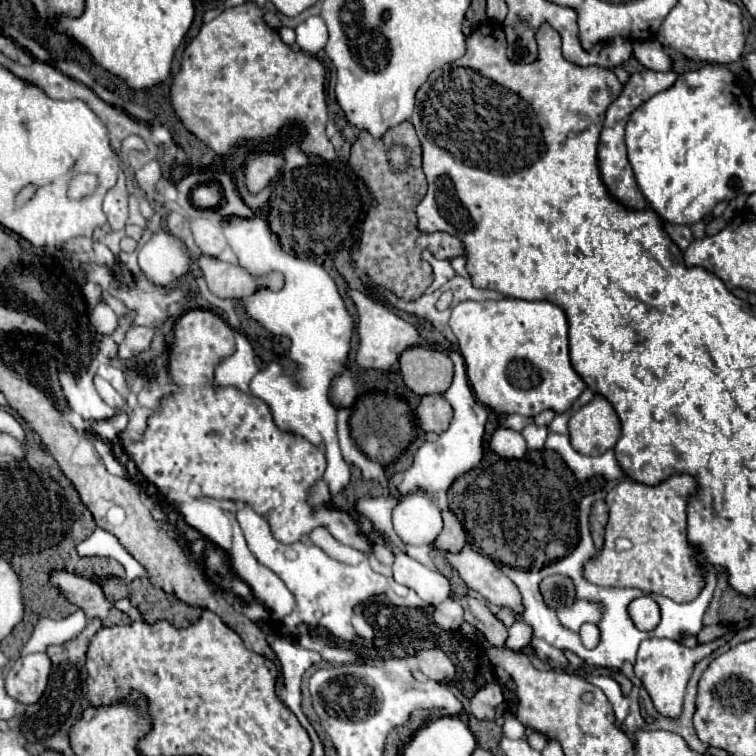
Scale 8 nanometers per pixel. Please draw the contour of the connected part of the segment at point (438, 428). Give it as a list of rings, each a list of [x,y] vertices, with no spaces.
[[[428,394],[422,396],[422,402],[416,408],[416,418],[424,432],[442,434],[450,426],[452,406],[442,394]]]

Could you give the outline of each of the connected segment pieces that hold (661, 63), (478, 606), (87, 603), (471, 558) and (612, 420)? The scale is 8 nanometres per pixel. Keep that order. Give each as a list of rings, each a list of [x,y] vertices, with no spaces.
[[[644,40],[634,42],[634,58],[642,62],[646,68],[656,72],[668,72],[674,70],[670,56],[664,52],[662,44],[658,40]]]
[[[458,598],[458,602],[464,606],[464,620],[474,624],[484,634],[484,640],[488,644],[492,644],[494,648],[502,648],[506,638],[508,638],[508,630],[486,608],[486,604],[482,600],[476,600],[476,598]]]
[[[52,572],[50,582],[78,608],[84,610],[88,618],[100,618],[102,626],[130,624],[130,618],[116,610],[112,602],[106,600],[100,584],[86,580],[72,572]]]
[[[466,546],[460,554],[448,552],[448,562],[458,570],[468,588],[476,590],[490,604],[510,608],[516,614],[516,620],[522,618],[524,606],[516,584],[508,576],[504,576],[490,558]]]
[[[596,394],[588,404],[572,414],[570,442],[584,456],[598,456],[612,450],[620,438],[620,420],[612,404]]]

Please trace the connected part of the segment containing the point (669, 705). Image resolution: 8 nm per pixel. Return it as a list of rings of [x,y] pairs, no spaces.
[[[729,628],[722,637],[712,642],[701,644],[696,648],[686,648],[684,644],[680,644],[676,640],[668,640],[668,638],[650,638],[650,640],[644,640],[640,644],[634,672],[642,680],[642,684],[648,690],[648,694],[650,694],[656,710],[662,716],[676,718],[682,712],[682,698],[684,698],[684,690],[686,690],[686,684],[688,684],[688,678],[690,678],[690,674],[694,670],[694,664],[700,658],[708,656],[710,652],[730,641],[735,633],[735,628]]]

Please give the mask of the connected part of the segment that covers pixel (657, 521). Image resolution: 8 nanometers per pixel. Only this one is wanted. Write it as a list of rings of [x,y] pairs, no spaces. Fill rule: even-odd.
[[[686,474],[670,476],[658,486],[642,486],[634,480],[616,484],[606,496],[610,518],[604,546],[598,556],[584,564],[584,578],[596,586],[638,588],[680,604],[694,600],[704,582],[704,570],[692,562],[692,546],[686,540],[686,500],[694,490],[696,482]]]

